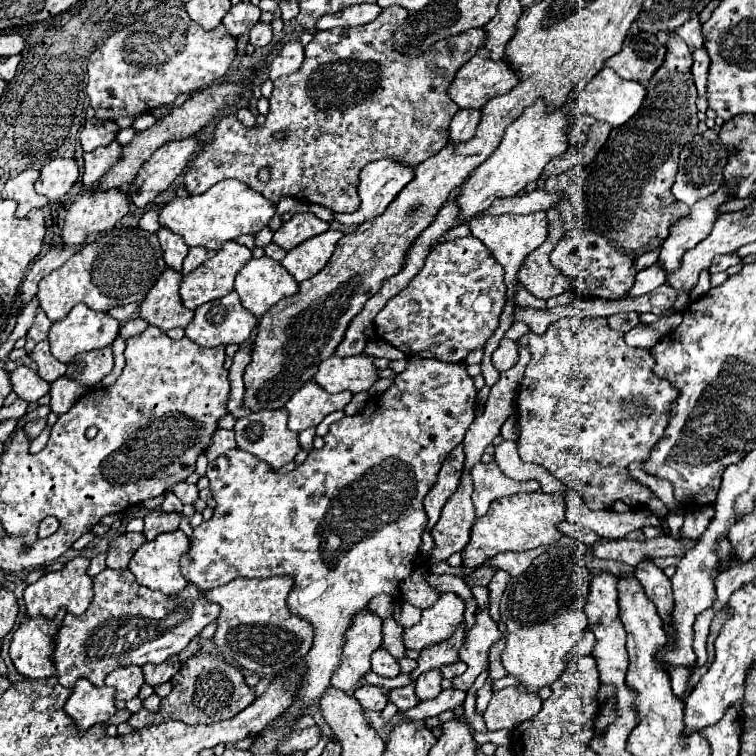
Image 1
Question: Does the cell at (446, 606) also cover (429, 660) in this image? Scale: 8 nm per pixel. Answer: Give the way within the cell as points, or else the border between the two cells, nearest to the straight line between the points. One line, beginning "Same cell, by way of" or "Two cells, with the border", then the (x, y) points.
Two cells, with the border (420, 651), (437, 646), (453, 638), (454, 632), (463, 626)

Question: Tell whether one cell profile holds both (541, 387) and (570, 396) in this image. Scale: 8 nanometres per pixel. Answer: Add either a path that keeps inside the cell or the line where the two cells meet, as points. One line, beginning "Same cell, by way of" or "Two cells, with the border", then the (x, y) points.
Same cell, by way of (555, 390)

